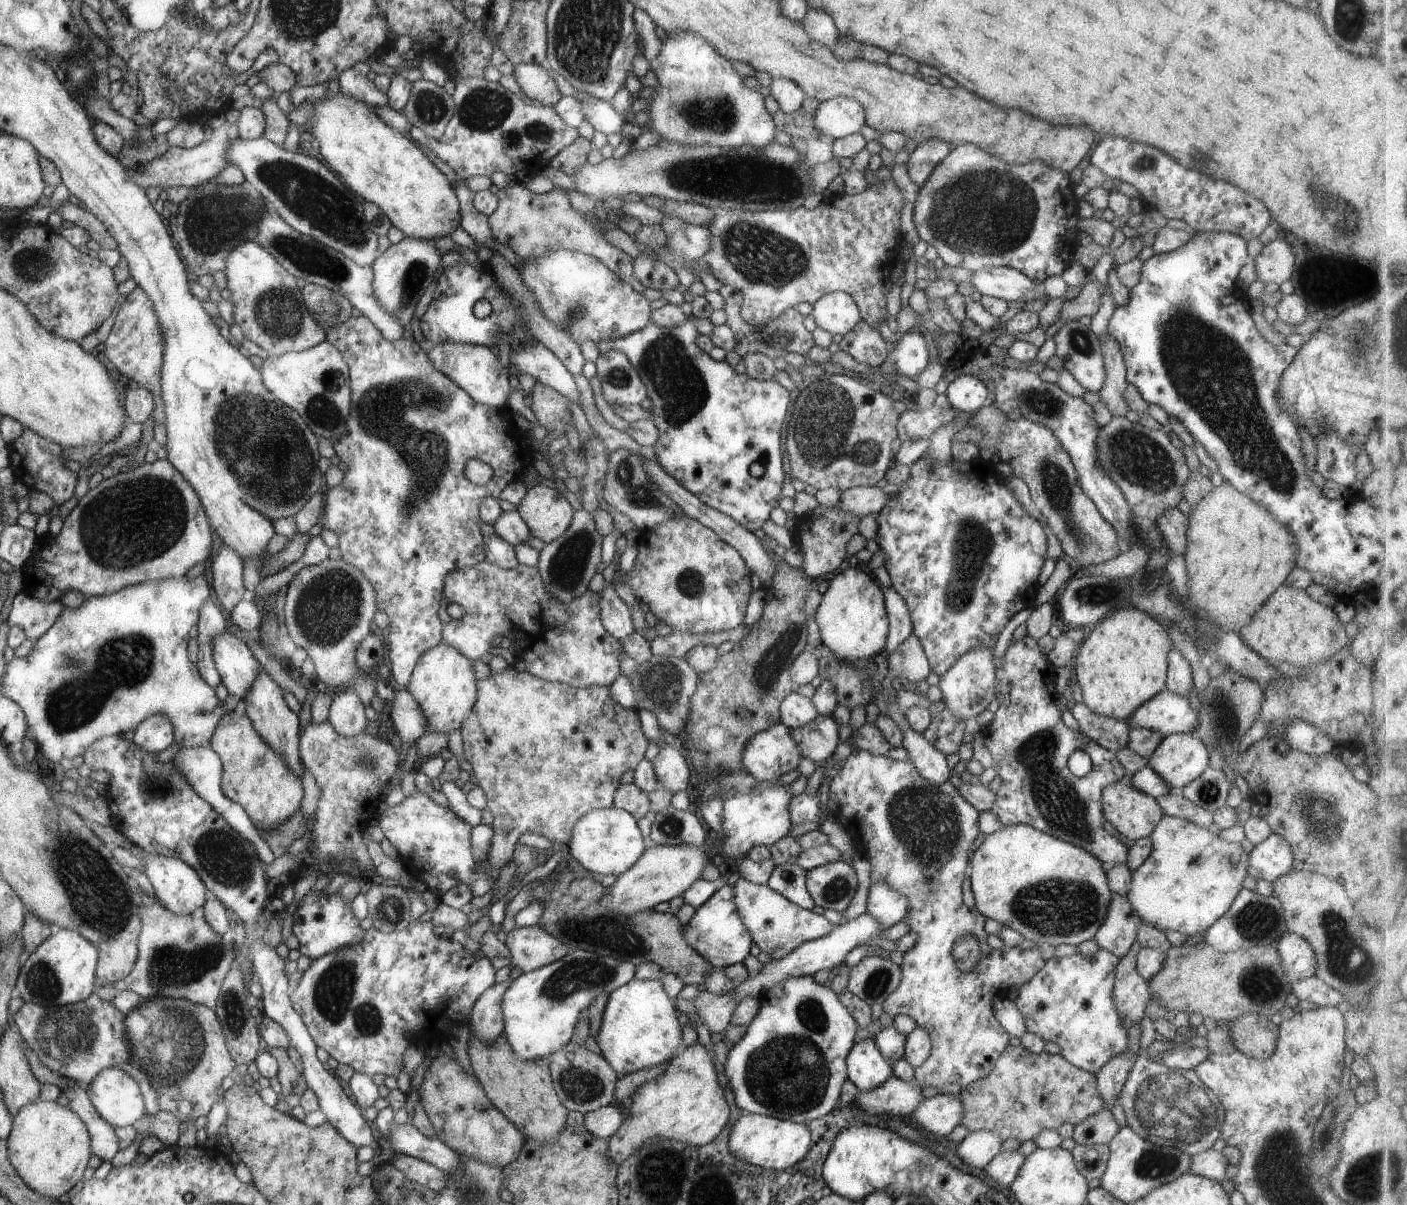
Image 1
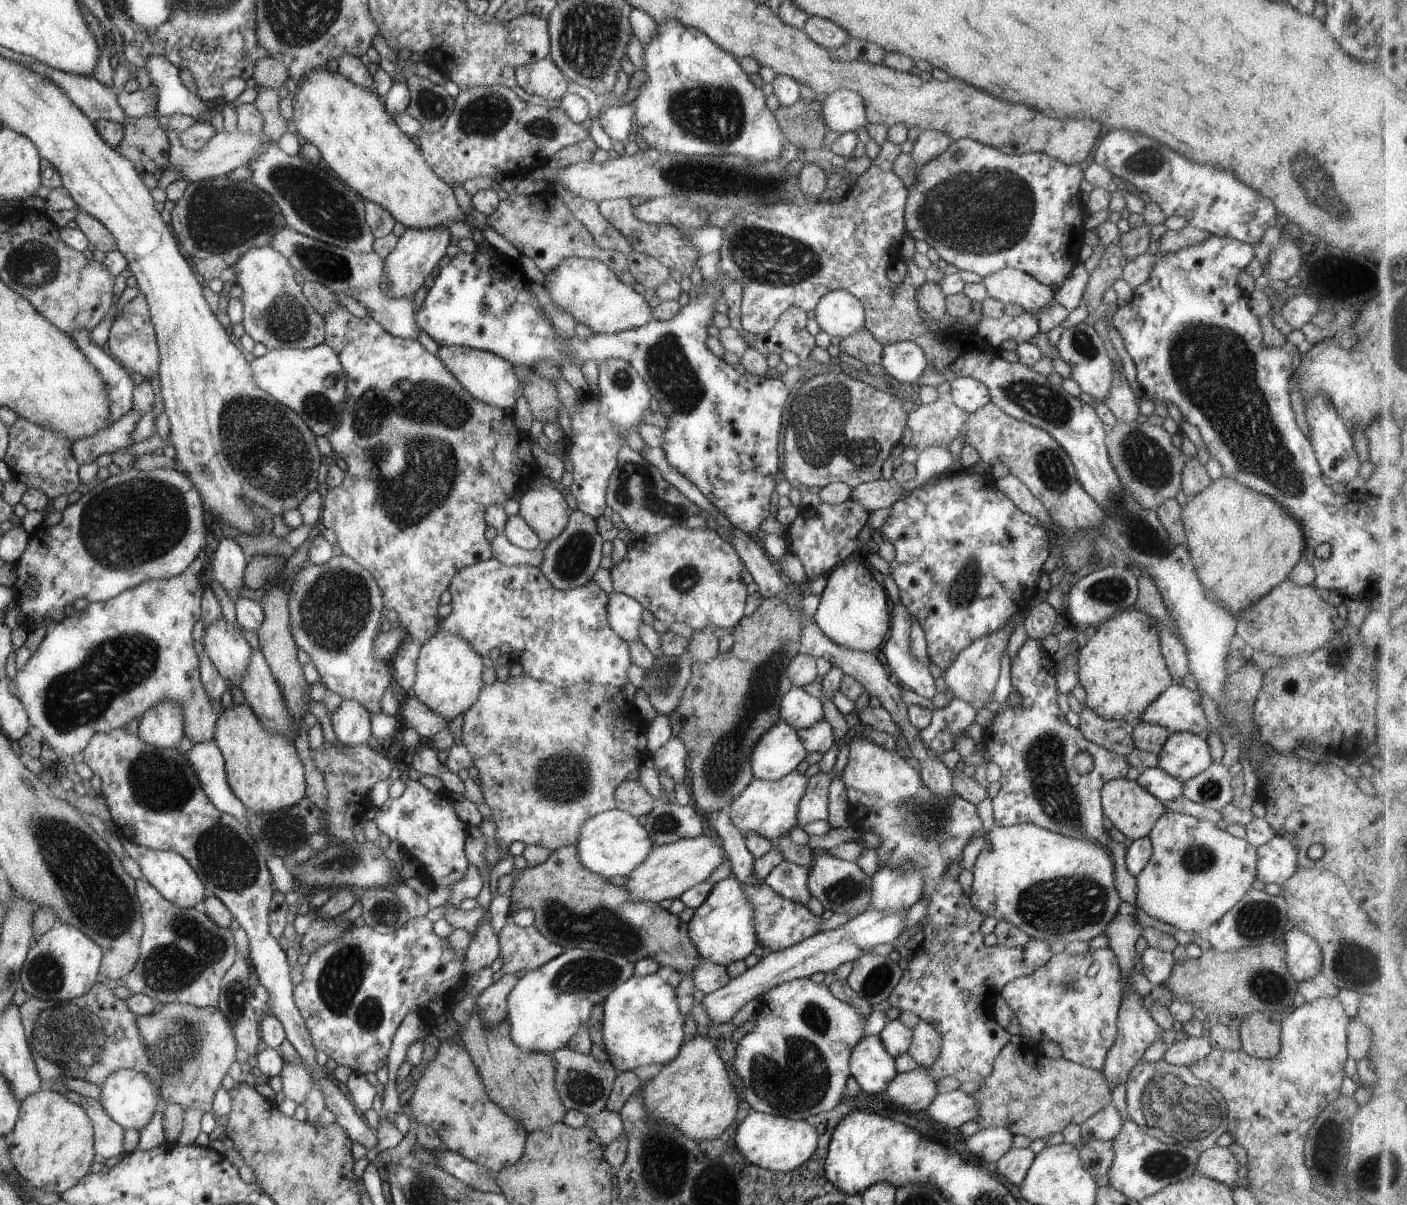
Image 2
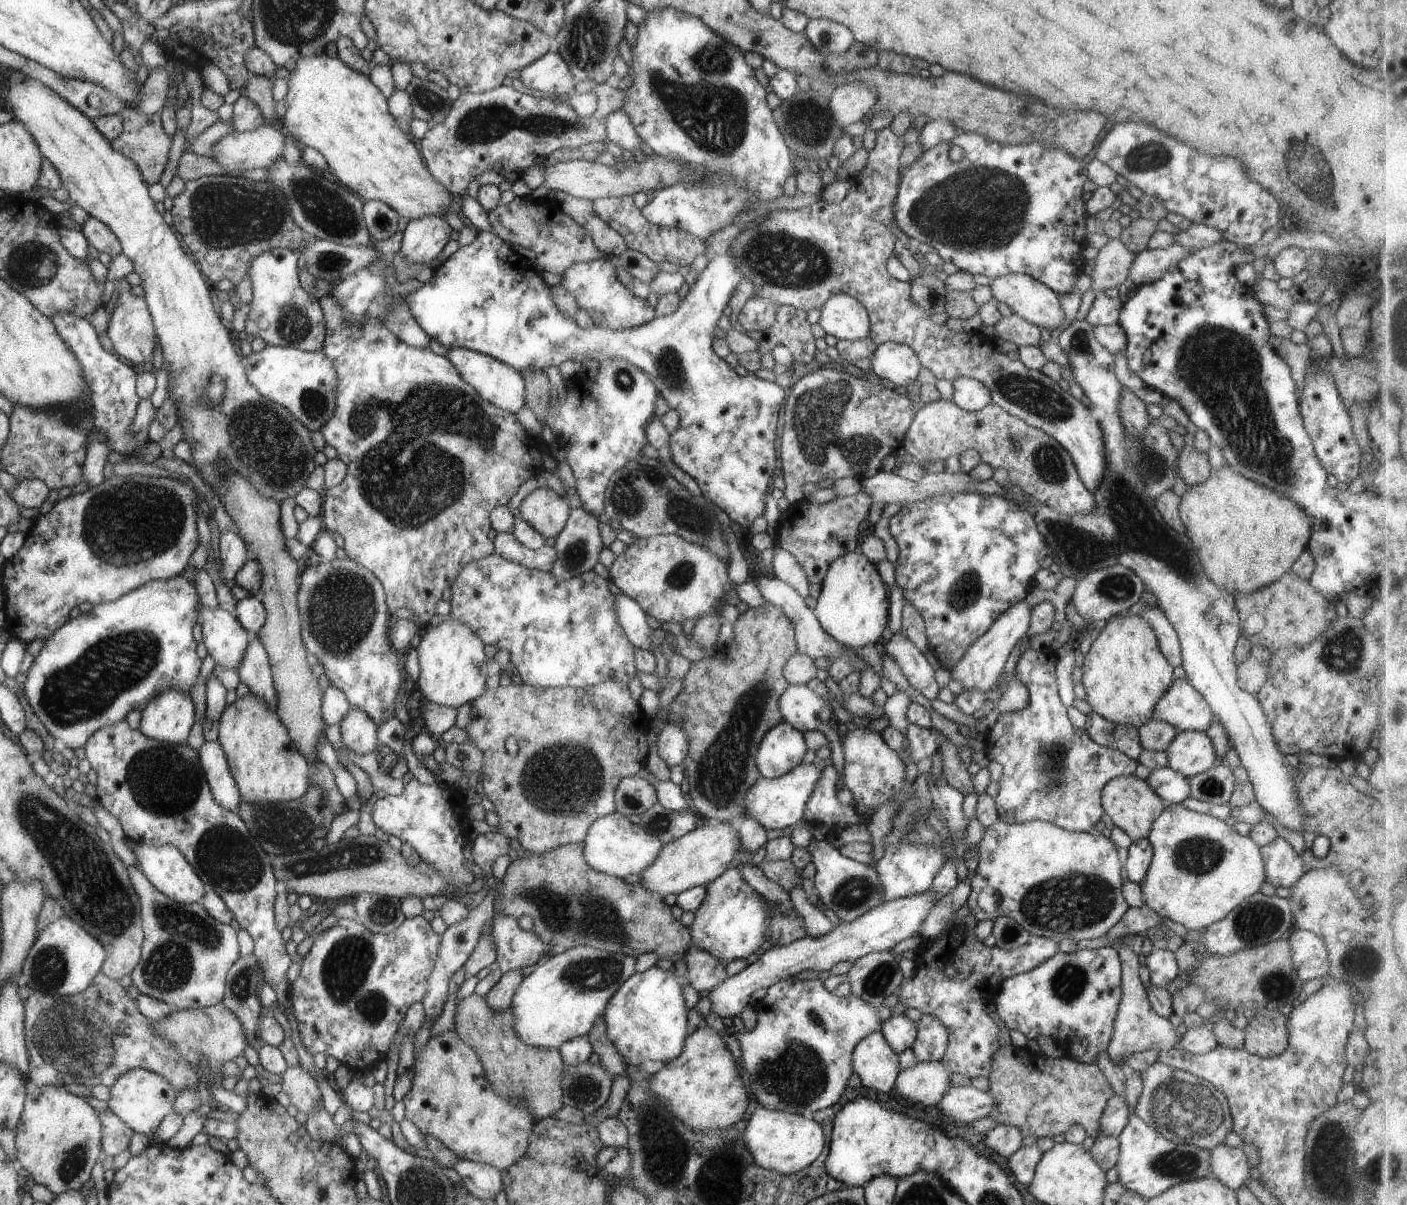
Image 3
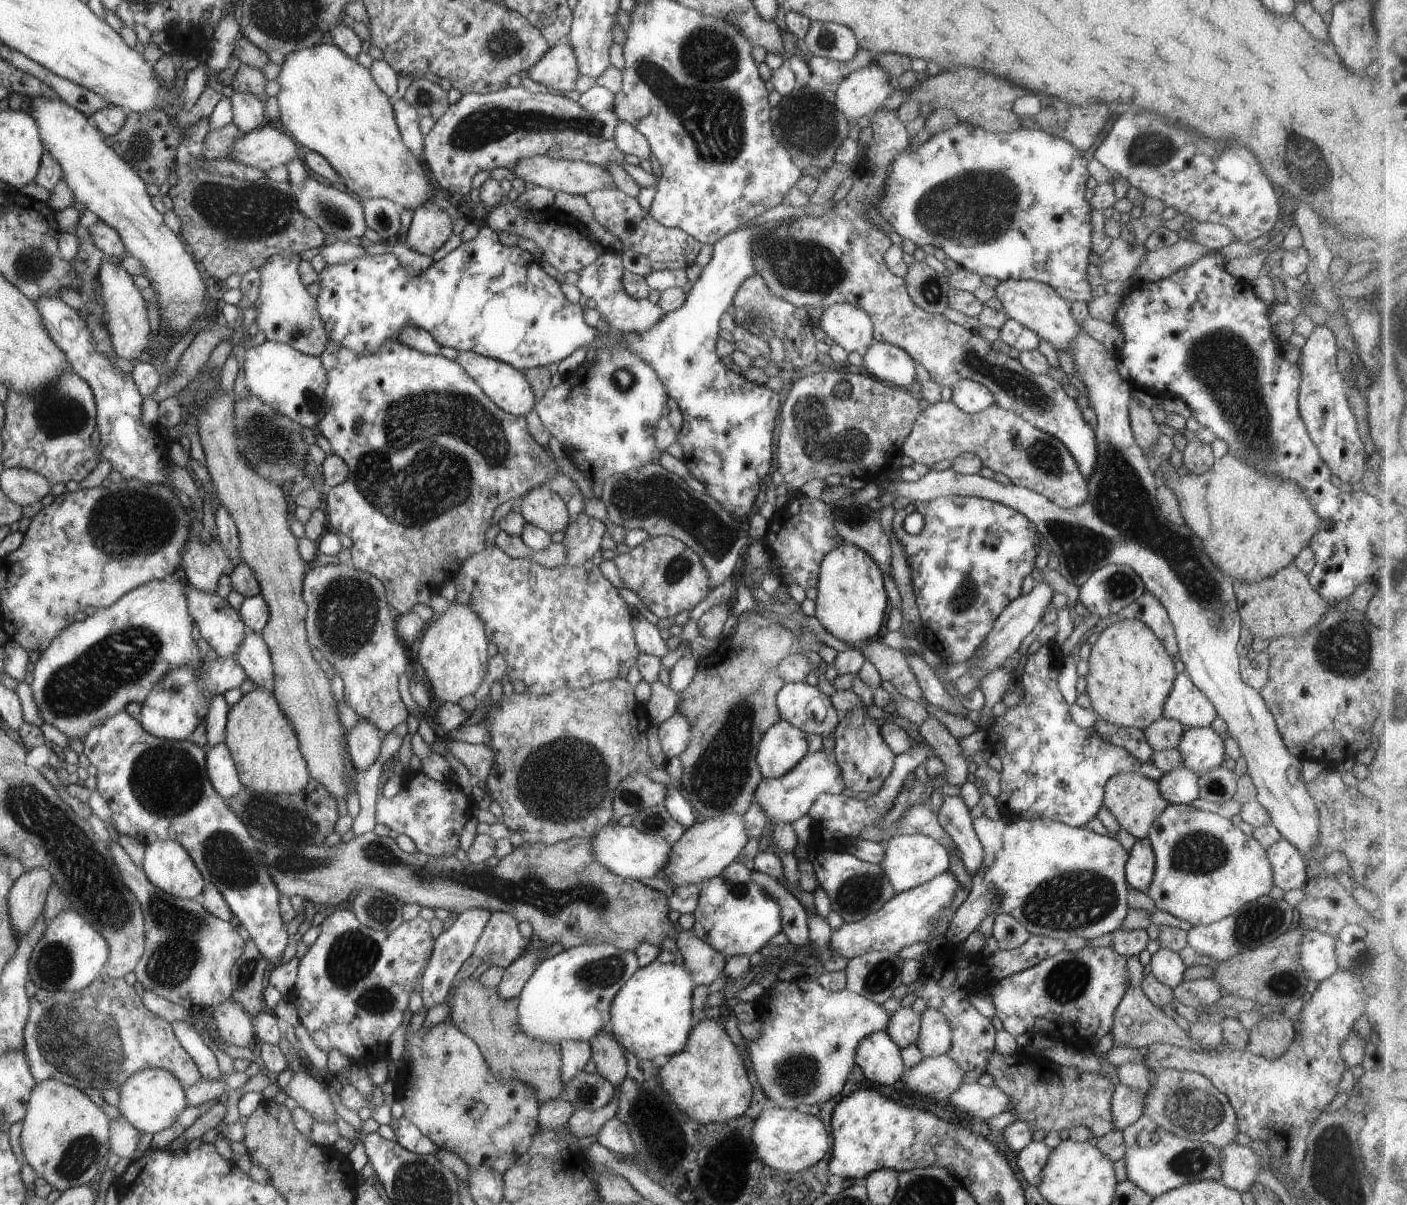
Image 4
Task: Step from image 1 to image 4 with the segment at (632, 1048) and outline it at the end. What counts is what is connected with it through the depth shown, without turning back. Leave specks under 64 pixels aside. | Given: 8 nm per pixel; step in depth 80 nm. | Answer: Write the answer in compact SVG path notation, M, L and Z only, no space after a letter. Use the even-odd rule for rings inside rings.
M653 960L645 967L637 968L625 985L615 994L610 1009L610 1034L624 1051L635 1054L643 1061L652 1061L656 1056L674 1056L684 1050L692 1026L692 994L695 984L690 971L682 962L660 963Z

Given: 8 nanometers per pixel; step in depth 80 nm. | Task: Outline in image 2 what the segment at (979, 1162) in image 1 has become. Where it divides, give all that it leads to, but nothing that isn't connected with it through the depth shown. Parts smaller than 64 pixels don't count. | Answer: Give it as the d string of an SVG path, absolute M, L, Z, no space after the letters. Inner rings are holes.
M992 1127L981 1129L967 1137L965 1143L974 1156L986 1162L996 1162L1011 1149L1013 1137L1009 1130Z

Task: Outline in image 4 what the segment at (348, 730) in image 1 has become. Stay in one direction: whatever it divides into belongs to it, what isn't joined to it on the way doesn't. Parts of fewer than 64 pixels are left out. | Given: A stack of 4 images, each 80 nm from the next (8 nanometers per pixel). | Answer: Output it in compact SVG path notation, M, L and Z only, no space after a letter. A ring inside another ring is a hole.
M360 717L358 722L348 731L349 755L358 771L366 770L374 764L382 748L382 735L374 724L364 717Z

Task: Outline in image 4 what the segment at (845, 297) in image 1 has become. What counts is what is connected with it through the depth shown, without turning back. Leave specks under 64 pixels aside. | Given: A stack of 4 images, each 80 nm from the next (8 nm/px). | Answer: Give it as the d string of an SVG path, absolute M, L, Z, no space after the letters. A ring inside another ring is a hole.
M834 303L822 313L819 324L835 344L851 353L864 353L874 342L873 322L863 309L850 303Z

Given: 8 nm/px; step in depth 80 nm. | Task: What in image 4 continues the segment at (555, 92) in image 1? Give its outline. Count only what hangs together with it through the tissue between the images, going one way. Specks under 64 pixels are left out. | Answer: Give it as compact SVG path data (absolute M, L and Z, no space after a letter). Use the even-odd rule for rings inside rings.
M566 39L551 47L548 53L530 68L527 76L560 94L574 95L579 75L574 51Z

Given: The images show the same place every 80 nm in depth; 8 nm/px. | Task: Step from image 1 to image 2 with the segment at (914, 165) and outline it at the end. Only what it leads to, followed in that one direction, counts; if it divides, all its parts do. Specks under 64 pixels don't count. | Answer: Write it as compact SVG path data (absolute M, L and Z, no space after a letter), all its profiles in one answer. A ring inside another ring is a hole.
M922 131L911 151L916 172L922 170L927 162L930 162L939 154L945 153L953 141L952 137L943 132Z

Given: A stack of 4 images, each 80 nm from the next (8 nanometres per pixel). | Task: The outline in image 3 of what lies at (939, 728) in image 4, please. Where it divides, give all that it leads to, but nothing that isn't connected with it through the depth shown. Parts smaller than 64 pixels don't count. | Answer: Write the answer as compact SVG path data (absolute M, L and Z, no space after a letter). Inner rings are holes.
M943 736L943 746L938 751L942 756L942 775L950 786L959 790L963 795L976 792L973 787L973 777L968 773L967 767L959 757L956 746Z

